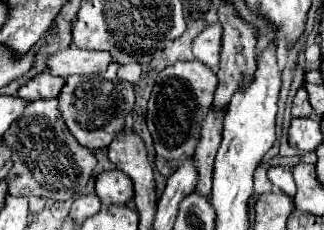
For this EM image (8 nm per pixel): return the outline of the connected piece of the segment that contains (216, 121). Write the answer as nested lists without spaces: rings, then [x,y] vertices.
[[[216,111],[208,113],[208,117],[202,123],[202,137],[200,137],[196,153],[192,157],[196,171],[198,171],[196,193],[200,193],[202,197],[210,197],[214,157],[216,157],[216,151],[222,141],[222,119],[224,119],[224,113],[216,113]]]

